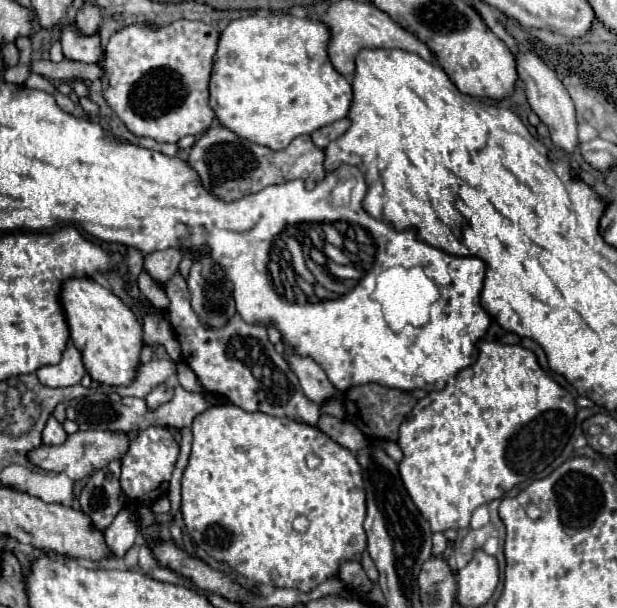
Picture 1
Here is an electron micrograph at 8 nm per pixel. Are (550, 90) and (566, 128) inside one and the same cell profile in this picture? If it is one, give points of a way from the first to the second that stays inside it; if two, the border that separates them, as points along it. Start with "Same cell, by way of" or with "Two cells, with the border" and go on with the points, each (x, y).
Same cell, by way of (558, 121)

